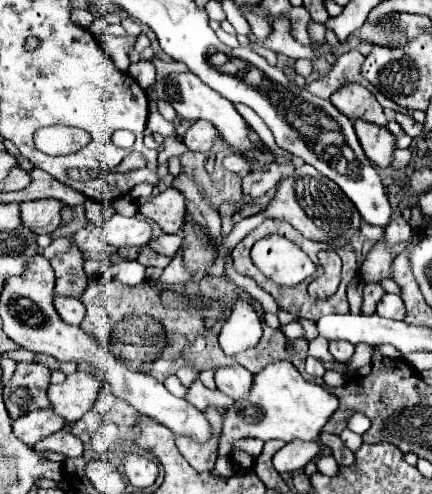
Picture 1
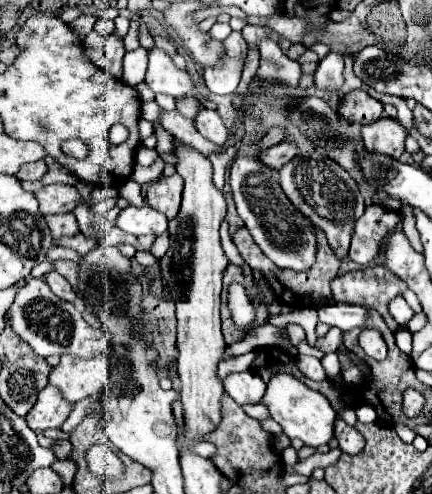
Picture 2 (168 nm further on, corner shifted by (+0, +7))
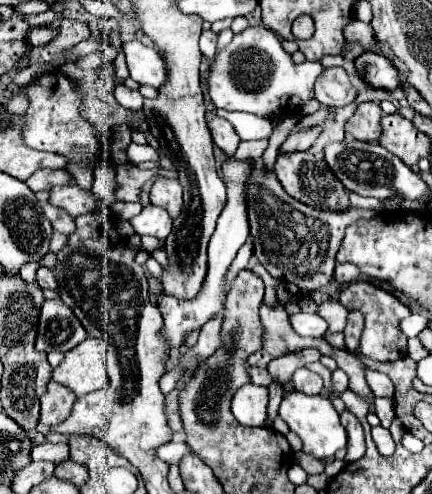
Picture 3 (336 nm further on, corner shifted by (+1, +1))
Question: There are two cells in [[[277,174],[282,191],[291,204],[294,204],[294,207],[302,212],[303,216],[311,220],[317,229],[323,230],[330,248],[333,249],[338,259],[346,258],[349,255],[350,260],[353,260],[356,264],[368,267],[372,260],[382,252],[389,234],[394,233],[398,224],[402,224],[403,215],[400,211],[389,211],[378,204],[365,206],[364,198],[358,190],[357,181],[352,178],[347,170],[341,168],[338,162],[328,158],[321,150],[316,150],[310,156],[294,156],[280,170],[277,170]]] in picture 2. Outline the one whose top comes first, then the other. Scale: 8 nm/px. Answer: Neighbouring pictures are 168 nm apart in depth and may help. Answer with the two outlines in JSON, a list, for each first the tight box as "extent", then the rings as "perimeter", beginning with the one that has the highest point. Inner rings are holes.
[{"extent":[277,150,365,259],"perimeter":[[[316,150],[310,156],[294,156],[277,170],[277,174],[282,191],[291,204],[311,220],[317,229],[323,230],[338,259],[346,258],[349,255],[354,224],[365,210],[357,181],[321,150]]]},{"extent":[349,204,402,267],"perimeter":[[[378,204],[365,206],[364,213],[354,224],[349,246],[350,260],[368,267],[382,252],[389,234],[394,233],[398,224],[402,224],[402,216],[400,211],[389,211]]]}]

